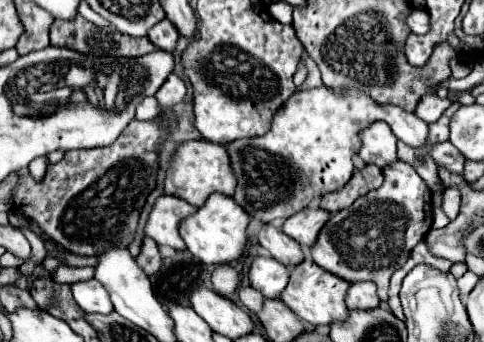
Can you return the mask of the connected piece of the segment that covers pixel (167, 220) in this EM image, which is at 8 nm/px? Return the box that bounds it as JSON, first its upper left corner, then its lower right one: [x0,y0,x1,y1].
[144,196,196,250]

